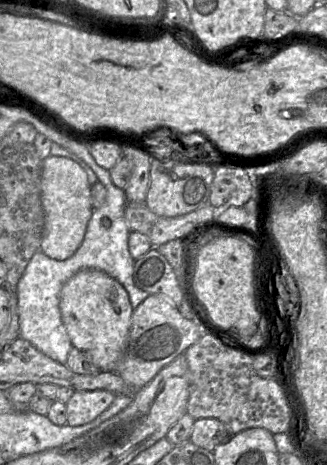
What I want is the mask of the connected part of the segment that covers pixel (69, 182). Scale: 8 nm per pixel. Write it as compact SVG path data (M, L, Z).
M49 155L41 162L41 203L45 214L40 251L58 261L70 258L83 242L92 216L91 185L86 172L73 160Z

